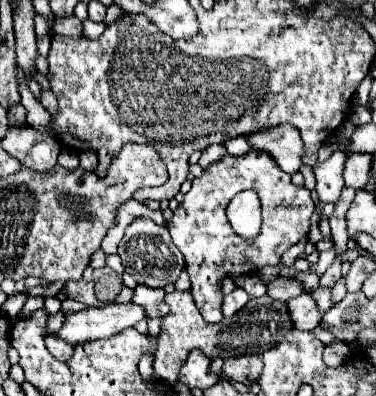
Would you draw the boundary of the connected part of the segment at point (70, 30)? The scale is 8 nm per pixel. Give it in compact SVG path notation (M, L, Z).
M68 16L52 22L52 30L60 36L82 36L82 22L76 16Z

